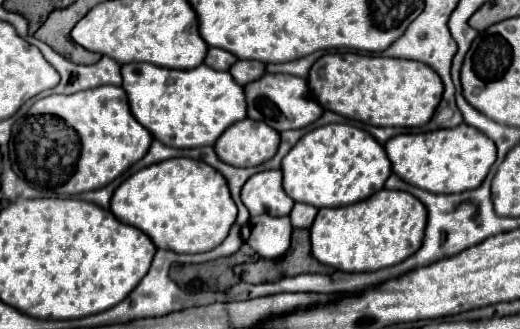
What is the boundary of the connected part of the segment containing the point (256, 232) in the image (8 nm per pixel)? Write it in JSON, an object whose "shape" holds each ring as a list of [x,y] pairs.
{"shape":[[[250,216],[242,226],[242,240],[262,258],[280,258],[290,248],[292,224],[288,216]]]}

